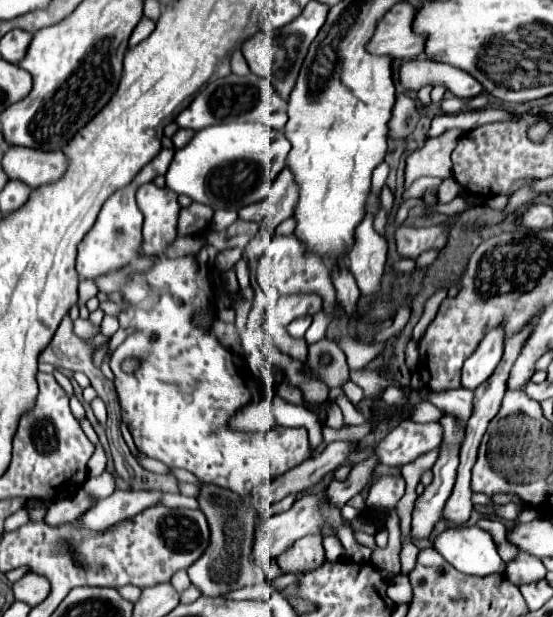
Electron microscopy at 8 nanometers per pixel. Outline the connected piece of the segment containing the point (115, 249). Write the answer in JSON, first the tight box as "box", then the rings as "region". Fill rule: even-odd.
{"box":[76,148,173,278],"region":[[[161,148],[161,152],[157,154],[157,158],[153,158],[153,162],[145,164],[143,170],[139,170],[139,174],[133,178],[133,182],[129,182],[129,186],[117,190],[111,194],[111,198],[103,204],[101,208],[101,236],[85,236],[80,242],[77,250],[76,270],[81,278],[99,278],[105,276],[113,270],[119,270],[123,266],[127,266],[133,258],[139,256],[141,252],[141,226],[143,226],[143,214],[137,208],[135,202],[135,192],[141,184],[145,182],[153,182],[153,178],[161,172],[167,172],[171,160],[173,160],[173,152],[171,148]]]}

